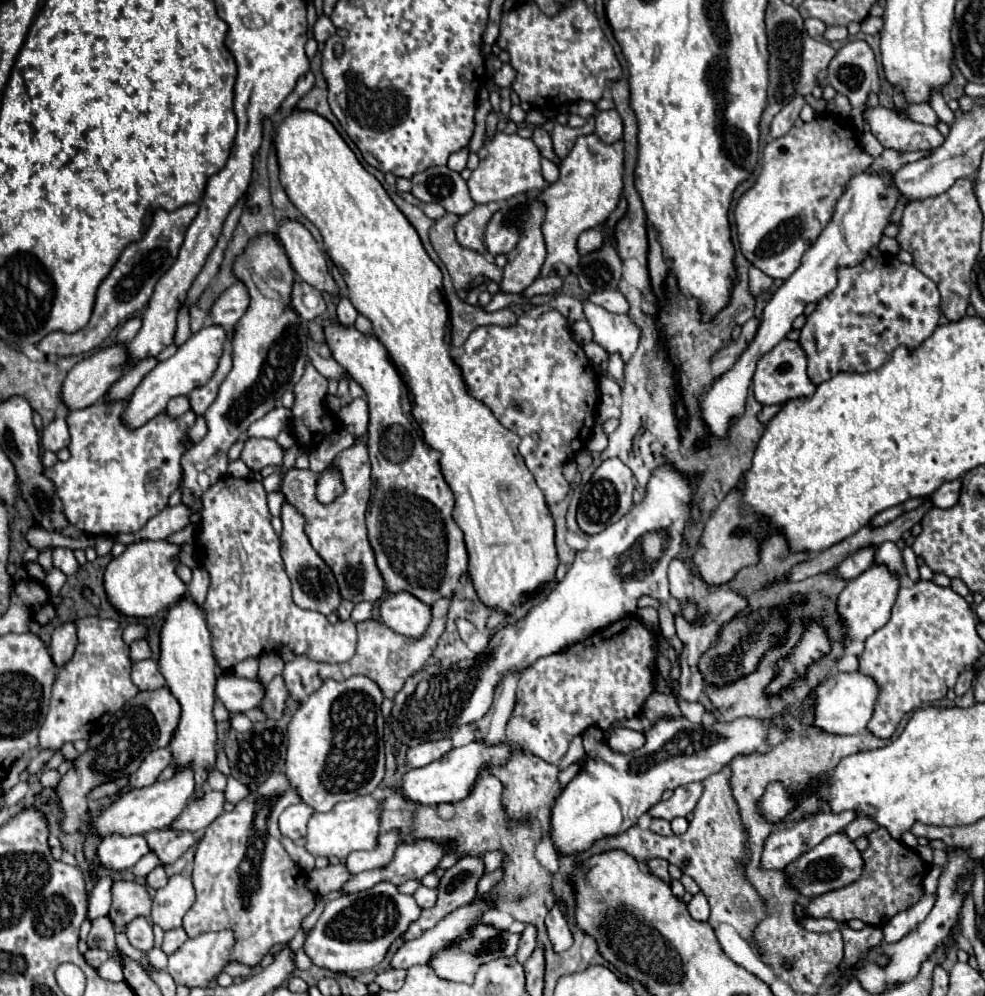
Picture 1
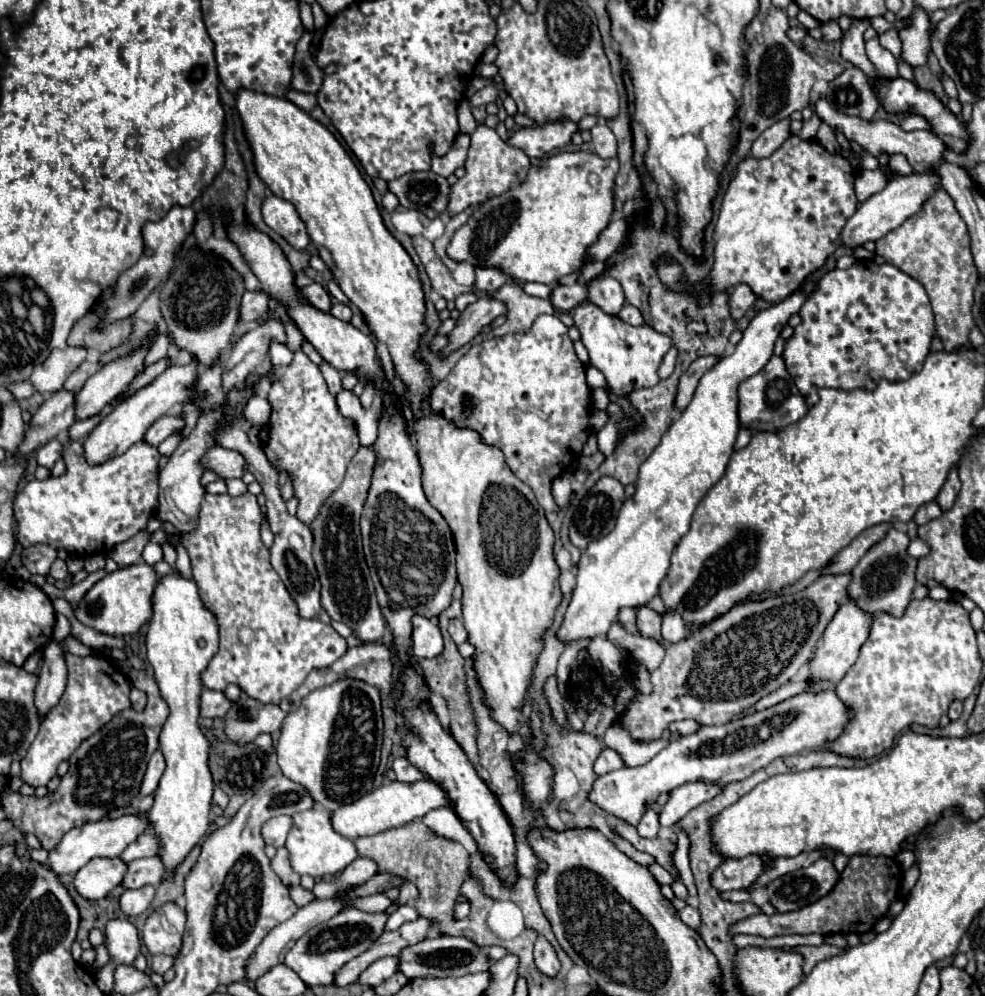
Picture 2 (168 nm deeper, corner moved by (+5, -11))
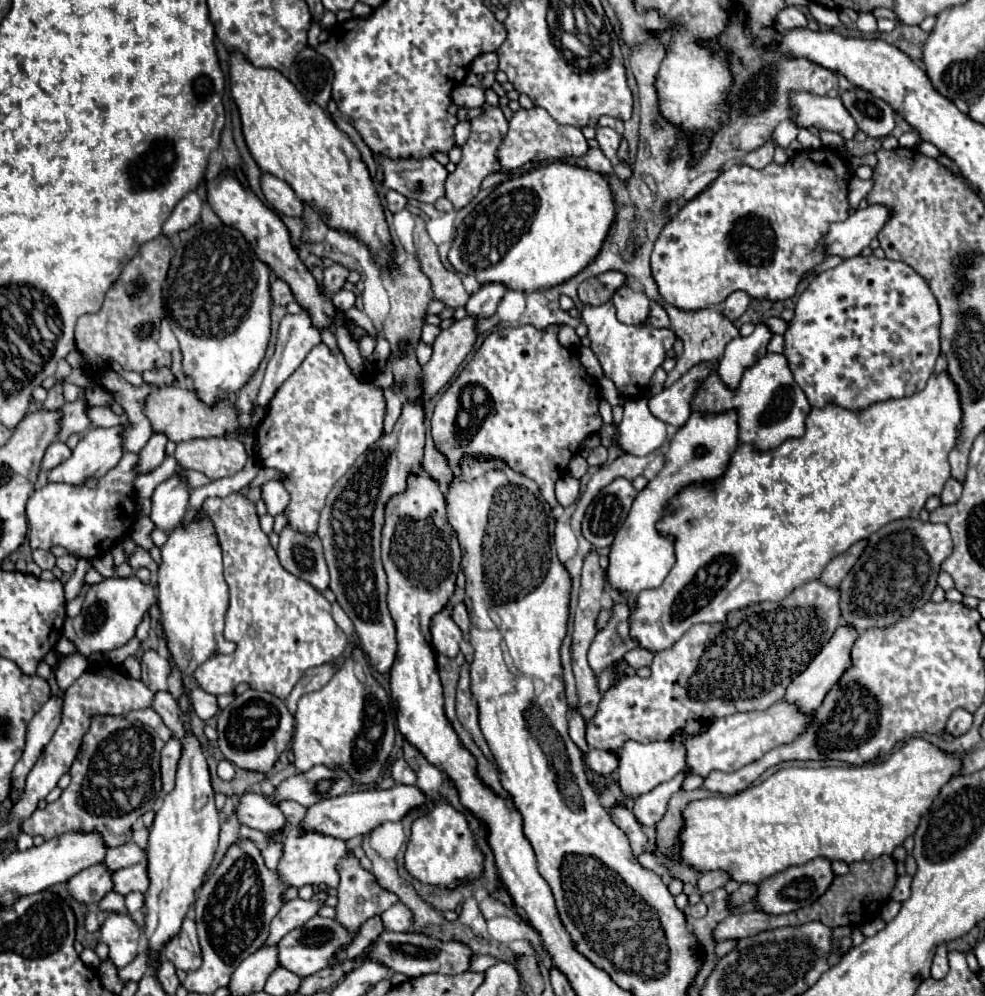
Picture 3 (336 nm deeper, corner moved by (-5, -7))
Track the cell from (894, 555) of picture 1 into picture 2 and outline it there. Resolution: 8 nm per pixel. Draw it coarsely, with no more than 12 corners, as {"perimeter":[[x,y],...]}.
{"perimeter":[[891,528],[853,568],[849,596],[871,614],[905,612],[917,560]]}

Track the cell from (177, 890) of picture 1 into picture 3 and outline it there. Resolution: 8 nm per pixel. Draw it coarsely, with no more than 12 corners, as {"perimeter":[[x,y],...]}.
{"perimeter":[[195,922],[167,942],[163,956],[191,972],[201,964]]}

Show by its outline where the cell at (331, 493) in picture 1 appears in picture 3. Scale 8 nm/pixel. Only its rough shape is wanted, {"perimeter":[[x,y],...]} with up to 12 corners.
{"perimeter":[[323,342],[275,392],[257,460],[289,528],[383,436],[383,388]]}

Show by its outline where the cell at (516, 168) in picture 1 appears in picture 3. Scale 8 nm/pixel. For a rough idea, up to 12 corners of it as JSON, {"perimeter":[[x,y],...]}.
{"perimeter":[[483,104],[471,120],[461,160],[445,196],[461,210],[483,178],[499,170],[497,148],[507,120]]}

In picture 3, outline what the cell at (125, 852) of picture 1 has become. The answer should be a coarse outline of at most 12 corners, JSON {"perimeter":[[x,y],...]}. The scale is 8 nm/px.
{"perimeter":[[103,864],[85,868],[67,882],[77,902],[93,906],[113,890]]}

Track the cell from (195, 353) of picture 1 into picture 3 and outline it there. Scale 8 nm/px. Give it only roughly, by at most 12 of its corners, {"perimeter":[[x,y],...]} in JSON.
{"perimeter":[[123,426],[91,428],[47,480],[83,486],[123,456]]}

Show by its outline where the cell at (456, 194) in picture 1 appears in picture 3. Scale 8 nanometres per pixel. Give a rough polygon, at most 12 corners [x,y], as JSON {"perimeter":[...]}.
{"perimeter":[[373,154],[383,184],[405,198],[435,204],[447,170],[435,160]]}

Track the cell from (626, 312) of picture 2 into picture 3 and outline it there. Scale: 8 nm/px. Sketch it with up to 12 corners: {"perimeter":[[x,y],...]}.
{"perimeter":[[661,304],[651,308],[649,322],[655,328],[669,328],[667,310]]}

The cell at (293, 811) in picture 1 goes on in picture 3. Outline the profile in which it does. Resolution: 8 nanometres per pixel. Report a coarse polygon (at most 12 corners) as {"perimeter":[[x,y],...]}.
{"perimeter":[[261,794],[235,800],[239,824],[277,832],[287,824],[283,812]]}

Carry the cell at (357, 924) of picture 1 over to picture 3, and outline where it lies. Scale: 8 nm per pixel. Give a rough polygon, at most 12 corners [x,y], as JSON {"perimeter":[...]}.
{"perimeter":[[313,916],[279,940],[279,966],[299,978],[325,968],[353,936]]}

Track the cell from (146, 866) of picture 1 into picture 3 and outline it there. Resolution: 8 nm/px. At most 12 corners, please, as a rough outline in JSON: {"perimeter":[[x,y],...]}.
{"perimeter":[[109,892],[97,912],[125,912],[125,898]]}

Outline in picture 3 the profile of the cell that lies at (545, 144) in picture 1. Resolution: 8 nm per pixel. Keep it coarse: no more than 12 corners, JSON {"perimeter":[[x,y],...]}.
{"perimeter":[[519,108],[499,146],[499,172],[529,162],[581,158],[575,126],[547,110]]}

